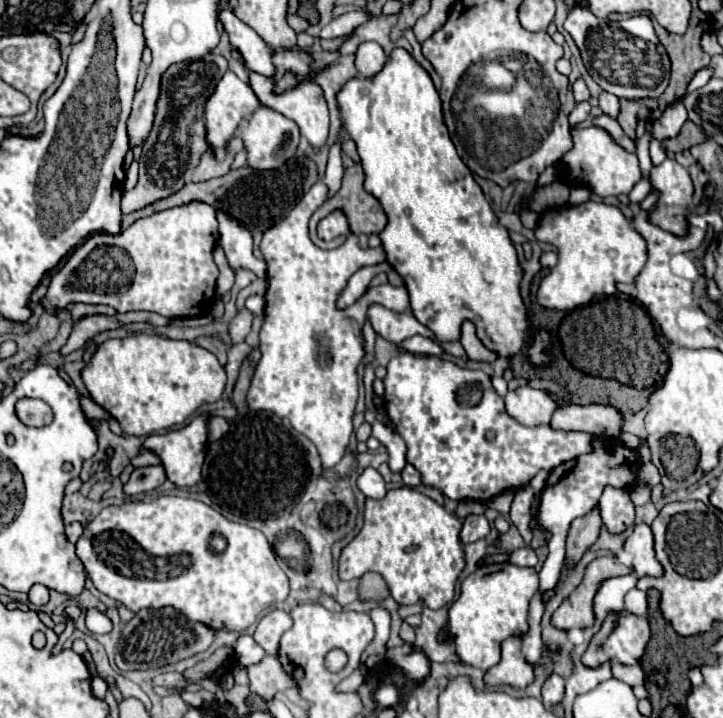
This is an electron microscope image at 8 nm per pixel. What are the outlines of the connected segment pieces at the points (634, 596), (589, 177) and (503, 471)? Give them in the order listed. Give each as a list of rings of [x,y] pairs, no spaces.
[[[631,589],[625,595],[625,609],[633,613],[635,617],[645,617],[647,615],[647,595],[639,589]]]
[[[583,101],[583,103],[577,103],[575,109],[571,111],[571,115],[569,115],[569,121],[571,121],[571,127],[573,127],[571,135],[573,135],[575,145],[569,153],[565,153],[561,157],[561,161],[565,165],[565,173],[563,173],[565,185],[589,183],[593,193],[597,193],[599,197],[629,193],[633,189],[633,185],[641,179],[641,169],[639,169],[637,155],[627,153],[619,145],[615,145],[609,134],[599,127],[590,126],[587,129],[577,131],[575,123],[589,119],[589,109],[591,109],[591,105],[587,101]]]
[[[403,353],[389,361],[387,377],[383,383],[385,409],[397,433],[407,443],[407,461],[419,471],[423,485],[435,487],[455,501],[473,499],[487,503],[501,491],[525,487],[541,469],[551,471],[559,463],[589,453],[593,449],[591,443],[595,437],[607,439],[605,435],[591,435],[581,431],[557,431],[549,425],[525,427],[507,415],[503,399],[495,393],[491,379],[483,371],[461,369],[453,361],[439,357],[415,357],[411,353]]]

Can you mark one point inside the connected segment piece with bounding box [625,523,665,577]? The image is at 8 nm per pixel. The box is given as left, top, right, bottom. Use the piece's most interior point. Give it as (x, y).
(640, 544)

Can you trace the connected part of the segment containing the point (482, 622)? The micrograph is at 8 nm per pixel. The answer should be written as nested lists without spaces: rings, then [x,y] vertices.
[[[513,563],[481,565],[461,583],[461,595],[449,607],[447,633],[455,645],[461,663],[491,669],[501,659],[501,641],[509,635],[523,637],[527,633],[527,609],[531,597],[537,593],[537,571],[531,567],[517,567]]]

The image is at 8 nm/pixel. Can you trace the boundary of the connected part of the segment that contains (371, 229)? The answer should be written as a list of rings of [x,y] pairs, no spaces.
[[[355,163],[355,165],[351,165],[351,167],[347,167],[345,169],[345,177],[343,177],[343,187],[333,195],[333,197],[329,197],[323,205],[321,205],[321,209],[317,209],[317,213],[313,213],[313,217],[311,217],[311,221],[309,221],[309,235],[311,235],[311,241],[315,243],[315,245],[319,245],[321,249],[333,249],[335,247],[335,243],[333,241],[321,241],[319,237],[317,237],[317,233],[315,233],[315,227],[317,227],[317,223],[319,223],[319,219],[323,219],[327,213],[331,213],[333,209],[343,209],[345,213],[347,213],[347,217],[349,217],[349,227],[351,227],[351,231],[355,233],[355,235],[359,235],[359,233],[367,233],[367,235],[371,235],[371,233],[381,233],[383,231],[383,227],[387,225],[387,217],[385,217],[385,213],[383,213],[383,207],[381,207],[381,203],[371,195],[371,193],[367,193],[365,189],[363,189],[363,169],[361,169],[361,165],[359,163]]]

